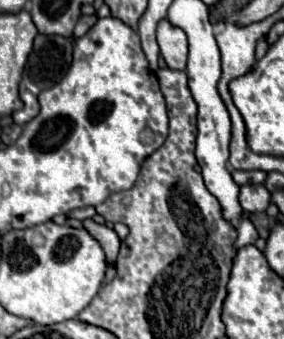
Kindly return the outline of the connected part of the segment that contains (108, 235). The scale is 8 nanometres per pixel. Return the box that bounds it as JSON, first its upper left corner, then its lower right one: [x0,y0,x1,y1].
[84,219,120,265]

